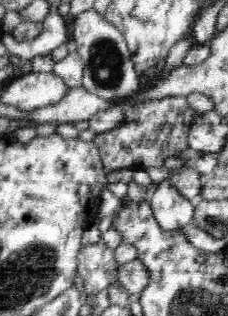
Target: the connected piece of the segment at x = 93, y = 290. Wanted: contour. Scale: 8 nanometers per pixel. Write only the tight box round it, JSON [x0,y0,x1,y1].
[77,239,118,295]

